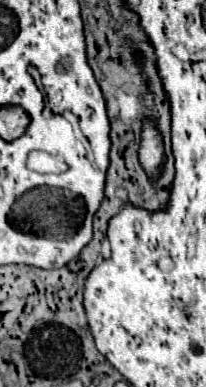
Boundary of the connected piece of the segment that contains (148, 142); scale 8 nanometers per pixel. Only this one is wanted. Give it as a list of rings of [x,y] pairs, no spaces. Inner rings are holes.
[[[144,121],[142,129],[142,143],[140,143],[140,163],[150,175],[150,179],[156,179],[160,173],[160,165],[164,159],[164,147],[162,147],[162,137],[156,131],[154,121]]]

